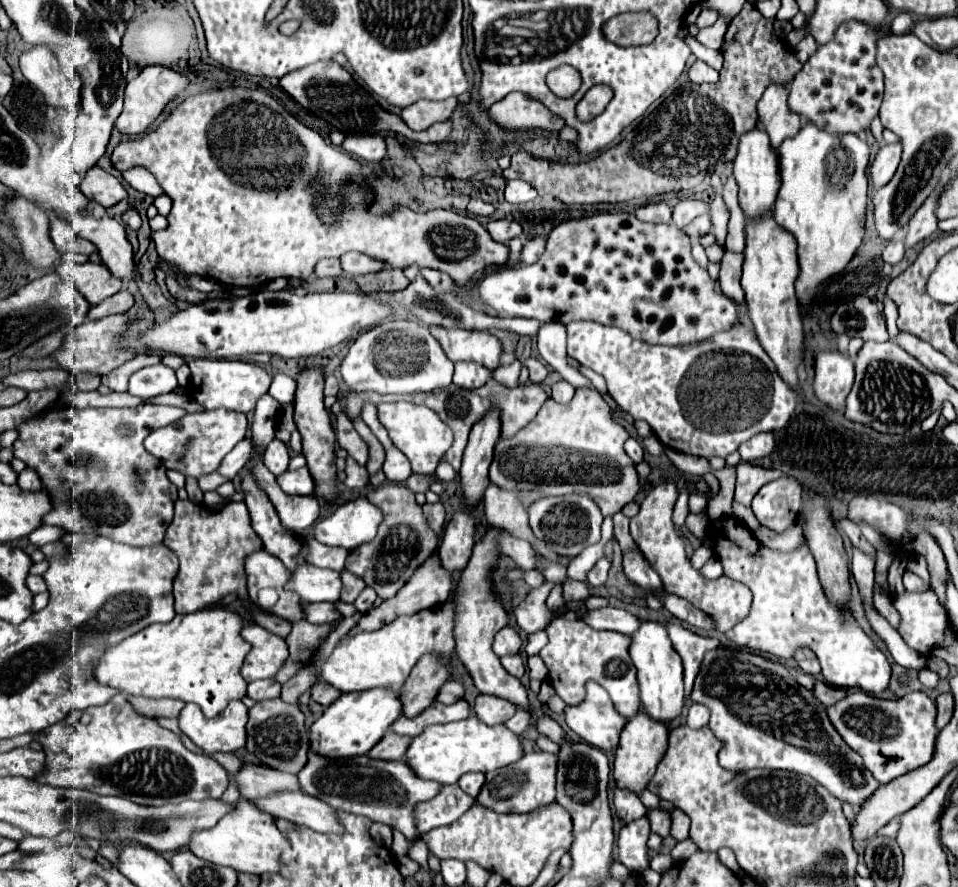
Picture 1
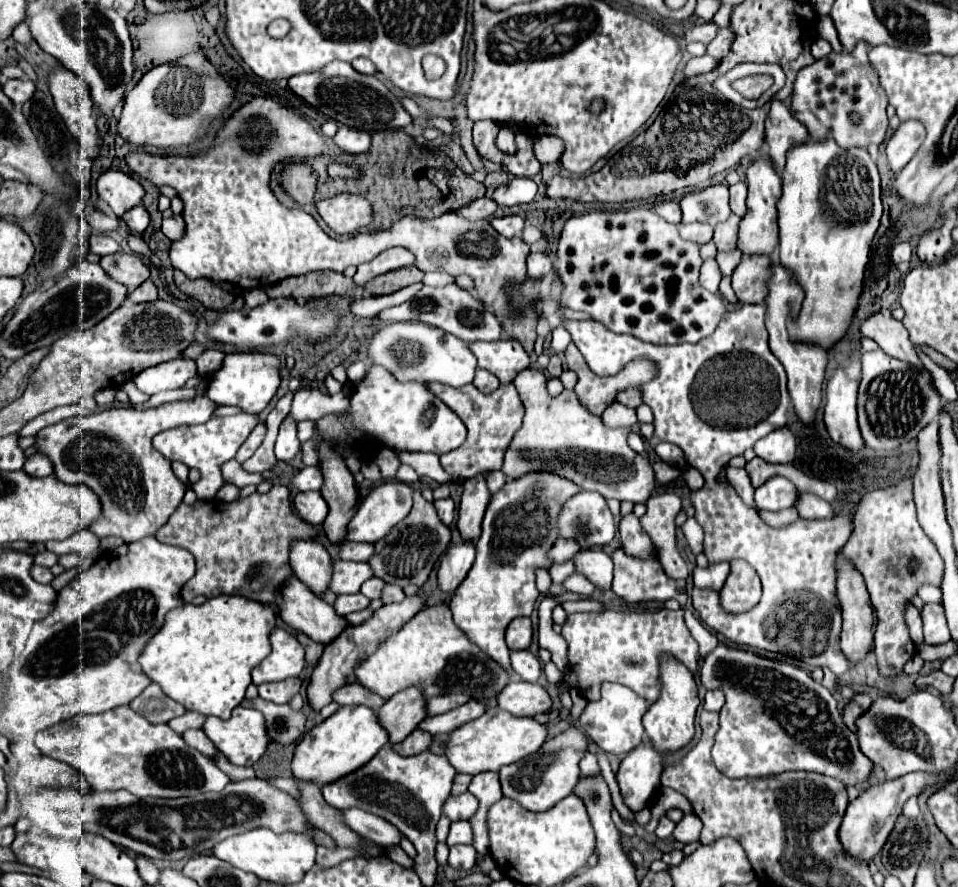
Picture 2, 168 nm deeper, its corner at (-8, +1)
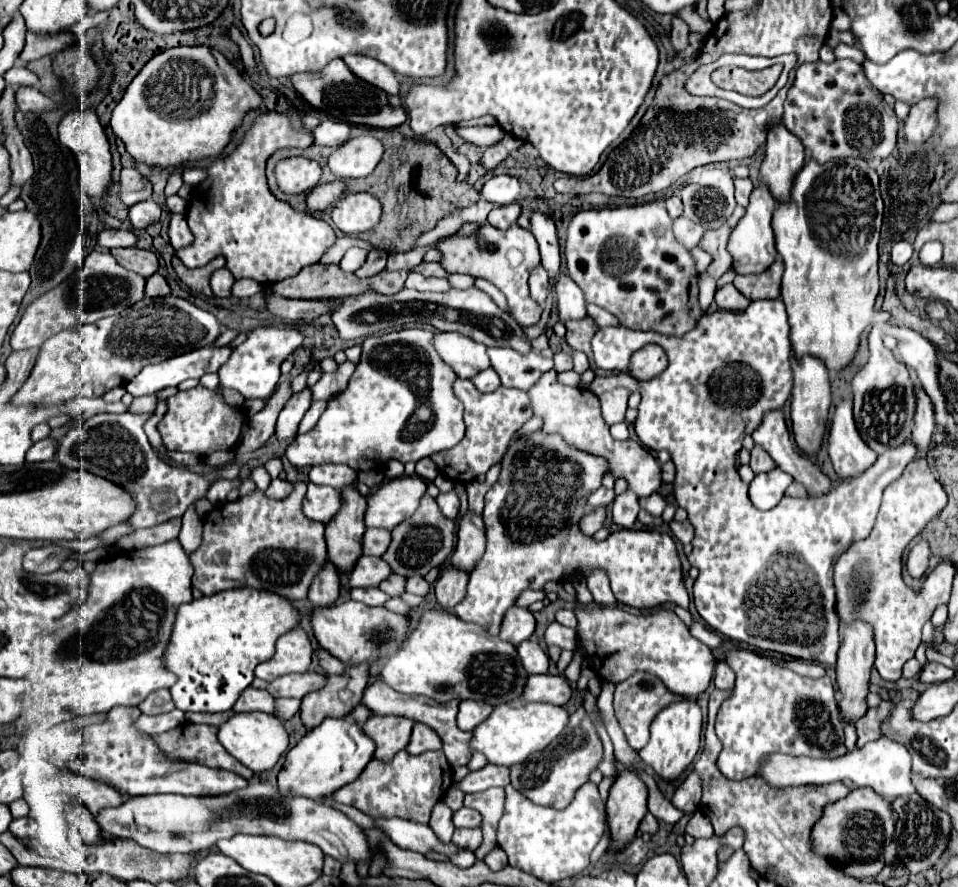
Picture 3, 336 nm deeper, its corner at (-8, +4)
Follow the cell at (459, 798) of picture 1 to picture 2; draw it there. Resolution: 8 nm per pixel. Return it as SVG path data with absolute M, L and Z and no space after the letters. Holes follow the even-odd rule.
M470 792L458 794L458 796L450 796L444 802L444 816L450 818L450 822L456 820L470 820L478 810L478 802Z

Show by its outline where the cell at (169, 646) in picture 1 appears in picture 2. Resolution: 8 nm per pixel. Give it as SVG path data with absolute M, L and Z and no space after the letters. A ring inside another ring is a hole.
M222 594L200 606L184 604L168 614L164 628L144 646L138 662L144 674L186 710L228 720L252 684L252 668L270 654L268 636L274 626L276 616L270 606L242 596Z

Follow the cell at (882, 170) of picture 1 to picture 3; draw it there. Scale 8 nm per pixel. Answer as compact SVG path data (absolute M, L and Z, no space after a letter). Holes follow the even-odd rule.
M922 99L910 109L904 121L904 137L912 145L920 145L930 139L936 129L936 99Z

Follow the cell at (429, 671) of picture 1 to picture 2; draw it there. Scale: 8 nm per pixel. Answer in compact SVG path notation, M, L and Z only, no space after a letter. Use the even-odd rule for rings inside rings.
M410 686L394 694L378 710L382 726L390 732L390 742L402 742L426 718L426 696L420 688Z

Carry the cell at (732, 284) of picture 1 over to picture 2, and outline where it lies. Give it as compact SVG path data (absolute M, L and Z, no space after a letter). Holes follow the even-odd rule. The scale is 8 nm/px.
M744 254L732 274L732 288L742 304L764 302L770 258L762 254Z

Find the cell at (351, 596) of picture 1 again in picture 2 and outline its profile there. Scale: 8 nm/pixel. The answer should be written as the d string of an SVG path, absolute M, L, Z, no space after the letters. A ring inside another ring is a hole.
M370 578L370 580L366 580L366 582L362 584L360 592L362 592L366 598L374 600L374 598L380 598L382 586L384 586L384 580L380 580L380 578Z

